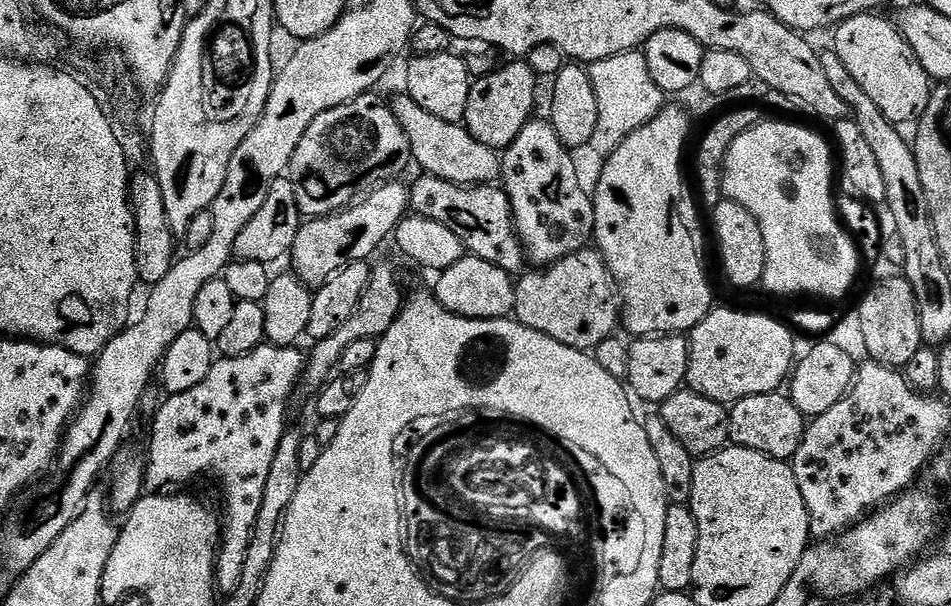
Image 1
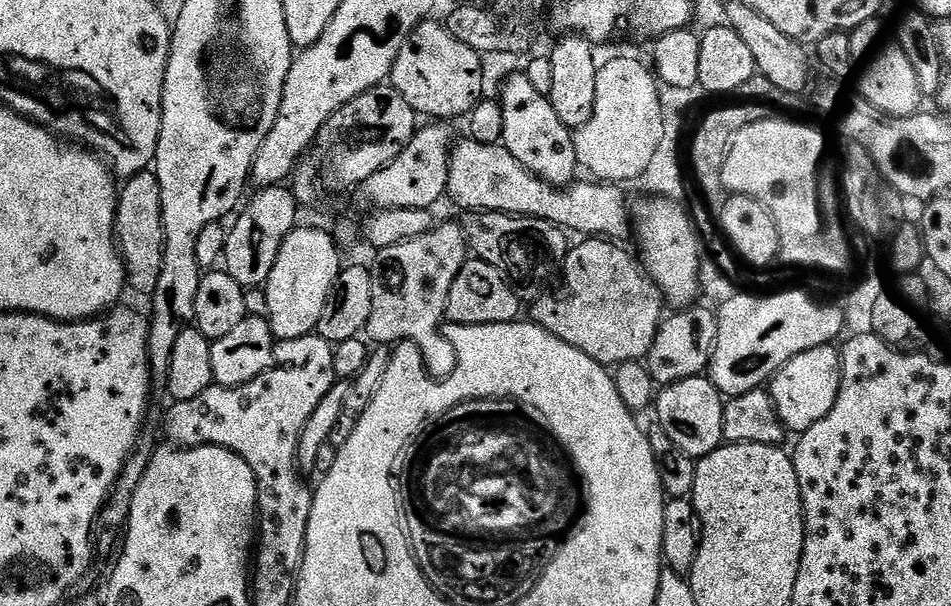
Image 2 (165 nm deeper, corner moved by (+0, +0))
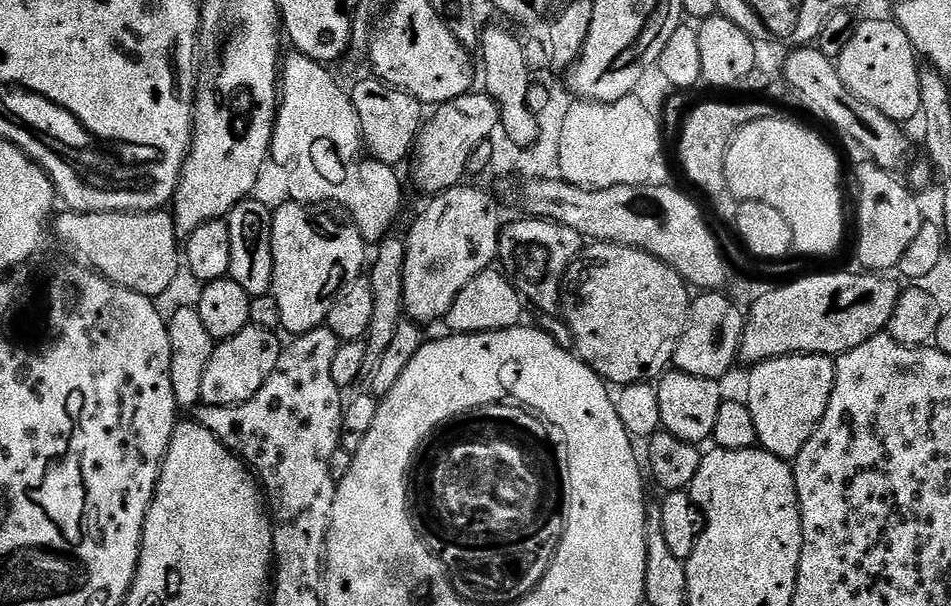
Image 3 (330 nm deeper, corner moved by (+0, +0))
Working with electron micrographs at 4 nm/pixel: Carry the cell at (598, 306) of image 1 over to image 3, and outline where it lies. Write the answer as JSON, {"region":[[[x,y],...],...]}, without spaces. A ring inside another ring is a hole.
{"region":[[[592,242],[568,269],[567,279],[570,284],[572,280],[572,288],[576,291],[576,301],[568,308],[568,332],[576,343],[574,351],[601,380],[612,386],[648,382],[672,364],[682,330],[686,330],[690,288],[669,264],[646,254],[641,248]]]}

